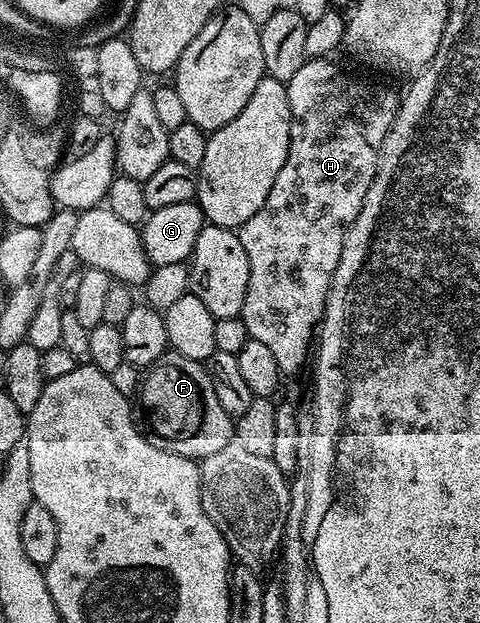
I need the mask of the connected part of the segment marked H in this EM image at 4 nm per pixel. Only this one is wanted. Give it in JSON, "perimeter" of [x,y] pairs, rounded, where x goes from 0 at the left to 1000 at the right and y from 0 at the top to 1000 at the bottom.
{"perimeter":[[[640,93],[625,111],[617,111],[617,124],[608,124],[596,135],[600,143],[600,169],[604,170],[604,231],[600,233],[600,252],[592,258],[592,271],[575,278],[575,291],[558,310],[558,323],[517,348],[506,364],[494,366],[500,380],[500,393],[508,393],[508,406],[517,406],[517,470],[508,470],[508,496],[502,512],[517,528],[521,543],[558,554],[558,560],[575,571],[575,586],[590,604],[613,602],[638,583],[638,575],[648,575],[650,551],[646,543],[656,543],[671,517],[671,507],[679,502],[679,483],[688,478],[688,459],[692,445],[700,438],[700,425],[708,425],[708,413],[717,400],[717,387],[725,368],[750,348],[750,335],[758,329],[758,316],[767,316],[767,303],[788,276],[788,252],[796,239],[796,230],[804,215],[817,207],[821,189],[829,180],[833,164],[831,148],[810,146],[804,140],[785,140],[779,133],[752,133],[729,120],[719,120],[700,103],[688,101],[685,93],[667,95]]]}

